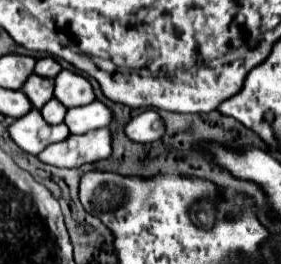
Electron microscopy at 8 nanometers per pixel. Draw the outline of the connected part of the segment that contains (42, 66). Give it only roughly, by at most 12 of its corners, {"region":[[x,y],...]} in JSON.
{"region":[[43,57],[35,63],[35,75],[53,79],[59,71],[59,65],[51,57]]}

